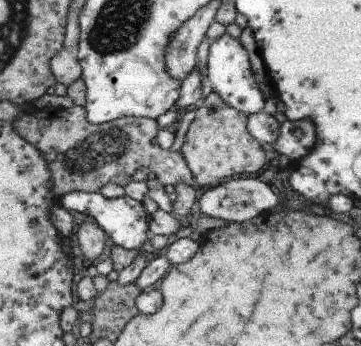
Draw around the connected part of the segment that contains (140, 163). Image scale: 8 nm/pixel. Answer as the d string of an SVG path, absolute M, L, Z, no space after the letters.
M54 108L48 114L41 112L24 114L16 124L20 136L39 148L47 160L52 180L50 190L56 196L64 196L70 191L99 192L108 181L126 186L138 168L149 168L156 172L161 183L187 183L195 190L195 178L180 152L158 146L156 119L148 117L120 117L99 125L91 123L81 108Z

